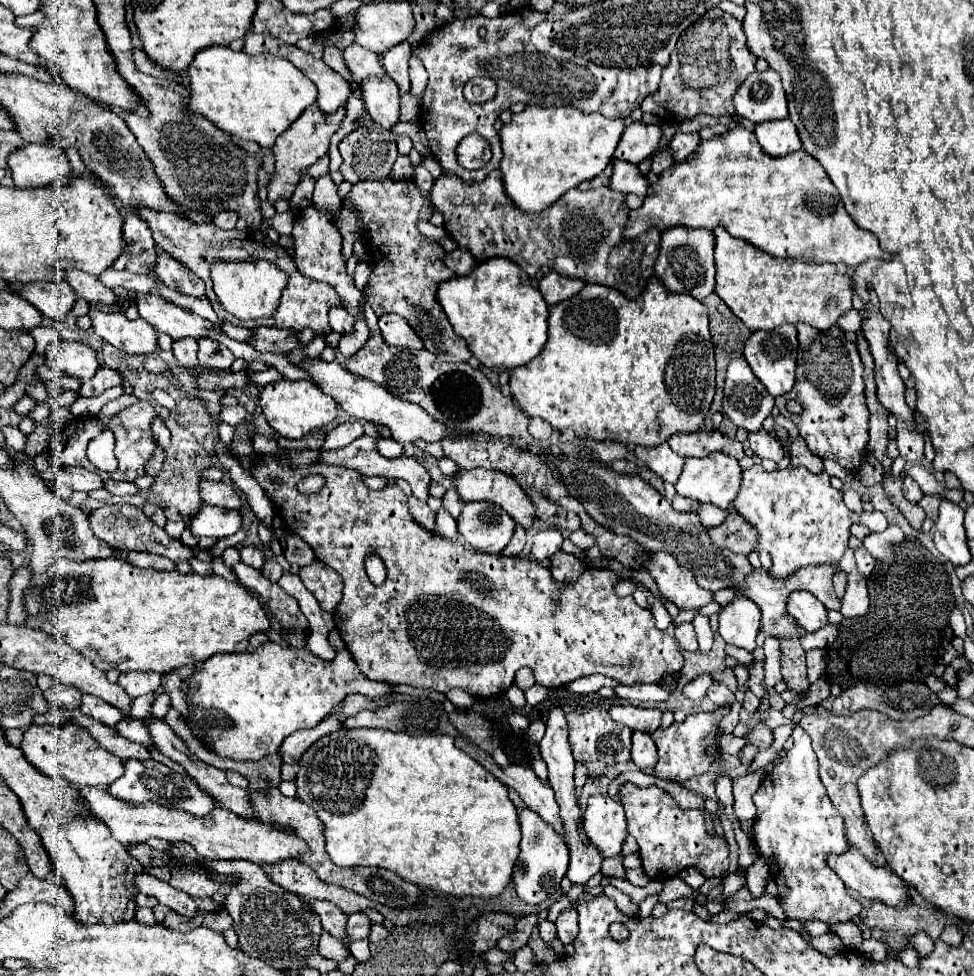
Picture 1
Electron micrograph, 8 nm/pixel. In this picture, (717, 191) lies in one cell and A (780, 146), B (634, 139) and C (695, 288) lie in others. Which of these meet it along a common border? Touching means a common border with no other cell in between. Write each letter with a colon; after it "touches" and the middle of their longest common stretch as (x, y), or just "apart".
A: touches (767, 153)
B: apart
C: touches (687, 228)

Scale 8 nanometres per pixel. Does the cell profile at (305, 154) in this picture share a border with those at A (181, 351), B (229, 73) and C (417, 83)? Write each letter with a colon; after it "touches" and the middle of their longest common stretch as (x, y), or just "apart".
A: apart
B: touches (292, 123)
C: apart

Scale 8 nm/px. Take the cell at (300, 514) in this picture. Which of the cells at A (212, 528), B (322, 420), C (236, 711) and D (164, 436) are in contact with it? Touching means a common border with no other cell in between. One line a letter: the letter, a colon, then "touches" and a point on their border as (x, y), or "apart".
A: apart
B: apart
C: touches (362, 672)
D: apart

